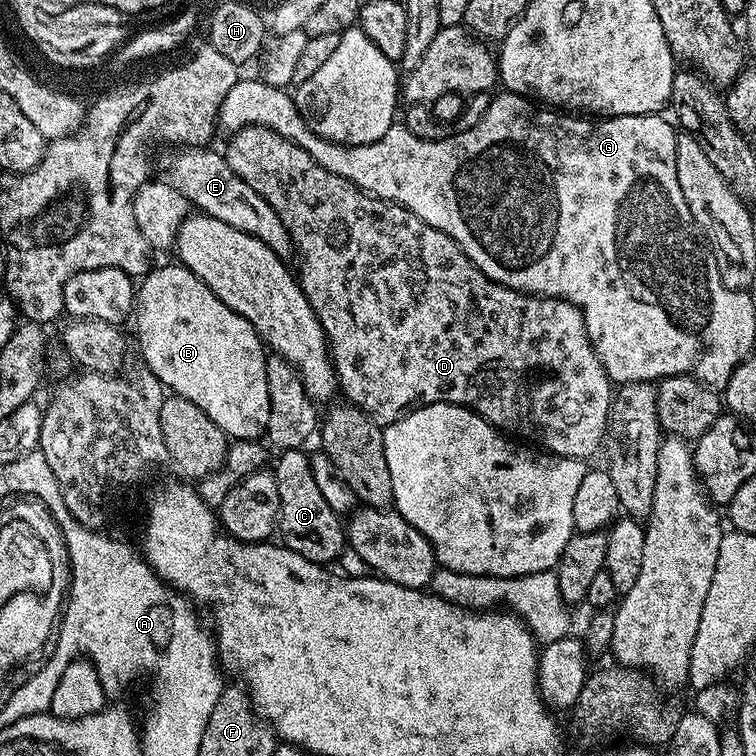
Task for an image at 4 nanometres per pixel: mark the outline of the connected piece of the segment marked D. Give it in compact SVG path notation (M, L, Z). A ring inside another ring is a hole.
M247 124L244 128L235 129L231 136L232 141L228 144L228 150L226 149L230 169L248 182L277 211L288 227L291 239L296 244L300 243L300 256L304 259L304 265L300 268L300 276L298 272L299 286L306 294L320 324L324 327L332 361L336 365L339 389L352 399L349 401L355 407L361 408L377 424L387 426L398 422L405 412L410 412L413 408L423 408L420 400L431 400L433 404L462 404L483 416L495 428L508 434L515 434L517 437L525 436L525 438L520 438L535 442L541 449L551 452L553 456L589 458L588 456L594 455L599 450L600 439L604 436L604 427L607 429L610 424L614 384L608 379L598 354L592 349L592 343L584 325L584 314L580 309L554 296L525 294L516 291L515 288L507 288L505 284L498 284L495 280L489 280L488 275L481 272L472 263L472 259L445 232L422 222L422 218L414 215L409 208L404 208L401 204L393 204L391 200L380 200L379 197L364 192L357 184L349 182L345 176L335 176L334 173L327 172L302 146L293 140L287 140L273 128L262 124ZM360 252L377 252L378 254L396 252L396 256L388 260L388 268L380 272L380 280L376 280L376 284L368 284L368 280L360 280ZM376 348L380 348L380 368L372 368L372 352L376 352Z

